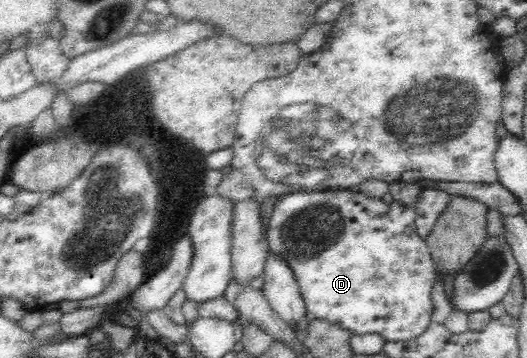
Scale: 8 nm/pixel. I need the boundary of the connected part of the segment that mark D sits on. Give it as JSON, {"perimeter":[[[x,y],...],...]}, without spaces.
{"perimeter":[[[324,190],[324,192],[290,192],[276,199],[272,210],[269,229],[266,234],[269,250],[282,255],[292,267],[294,276],[299,284],[300,292],[304,297],[308,322],[315,319],[326,320],[332,324],[338,324],[341,328],[352,334],[376,334],[385,342],[399,342],[415,340],[430,327],[434,305],[432,305],[432,287],[436,280],[435,268],[424,237],[417,231],[416,211],[414,207],[401,207],[395,202],[386,205],[380,198],[370,198],[361,191],[348,190]]]}

